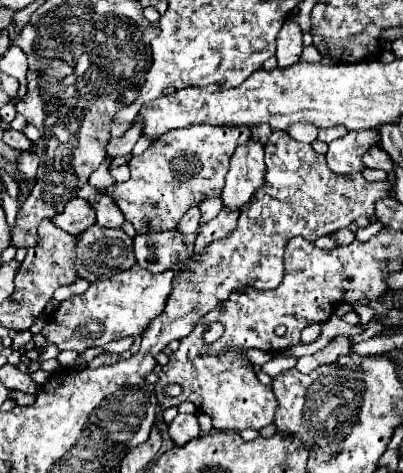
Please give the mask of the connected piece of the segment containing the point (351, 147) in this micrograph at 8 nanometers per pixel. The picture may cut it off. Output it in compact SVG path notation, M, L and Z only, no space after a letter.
M349 131L345 137L333 141L327 151L327 165L337 173L361 173L363 155L375 147L379 141L379 131Z

